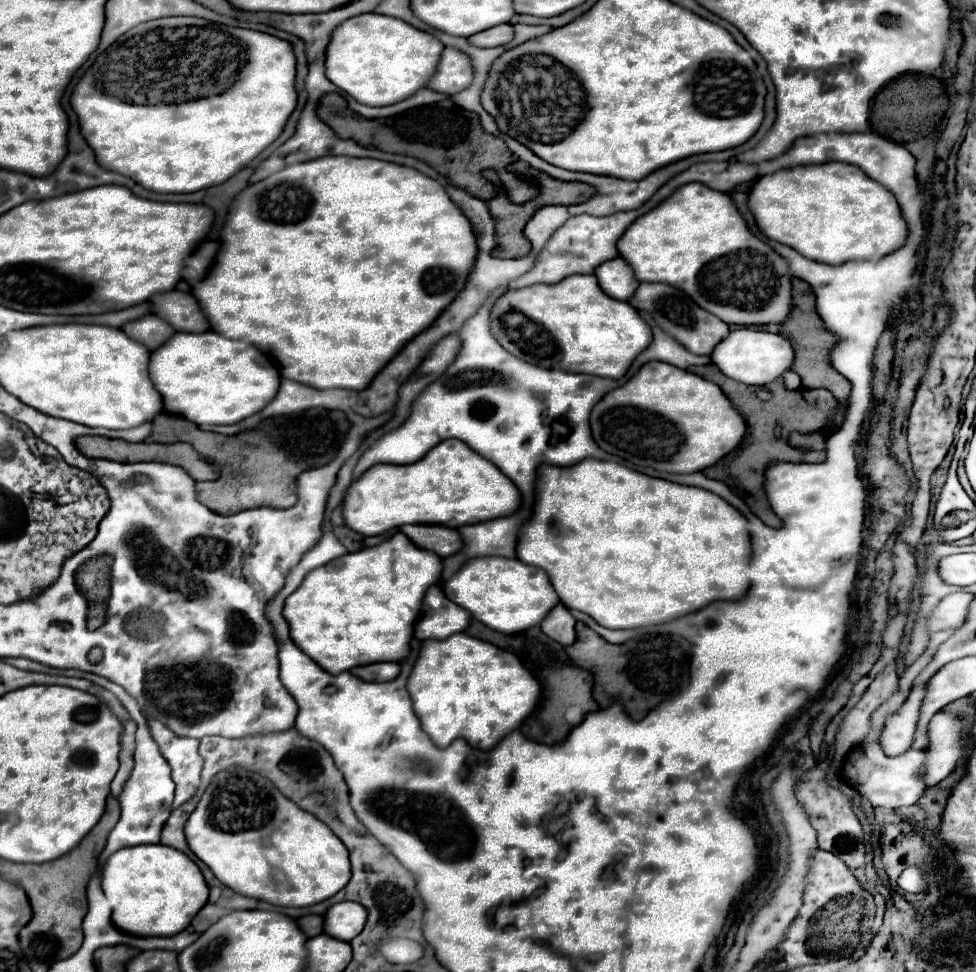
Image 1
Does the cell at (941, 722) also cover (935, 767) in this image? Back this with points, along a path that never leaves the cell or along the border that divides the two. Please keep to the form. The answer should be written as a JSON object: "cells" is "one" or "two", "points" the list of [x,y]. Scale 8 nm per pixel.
{"cells":"one","points":[[943,745]]}

